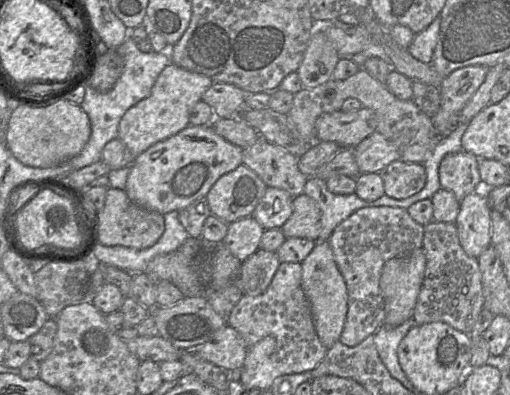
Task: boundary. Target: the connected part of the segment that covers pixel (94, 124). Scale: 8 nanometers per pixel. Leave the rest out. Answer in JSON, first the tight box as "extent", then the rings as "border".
{"extent":[64,36,172,170],"border":[[[129,36],[116,51],[123,58],[124,67],[113,88],[108,92],[98,92],[90,85],[85,85],[85,96],[80,106],[90,119],[91,134],[83,149],[76,156],[64,161],[68,162],[71,170],[78,170],[101,160],[104,146],[118,136],[118,126],[124,113],[150,94],[159,74],[172,63],[162,52],[142,52]]]}

